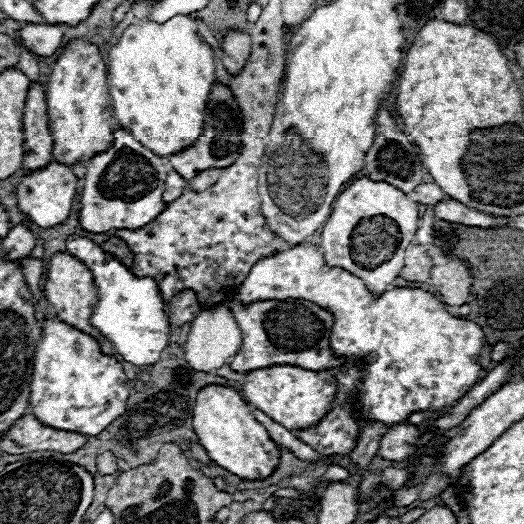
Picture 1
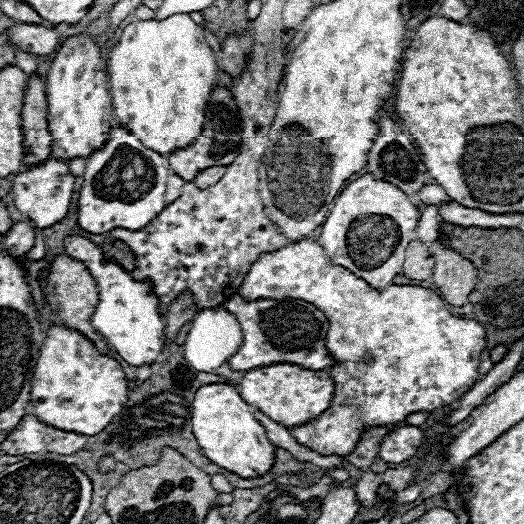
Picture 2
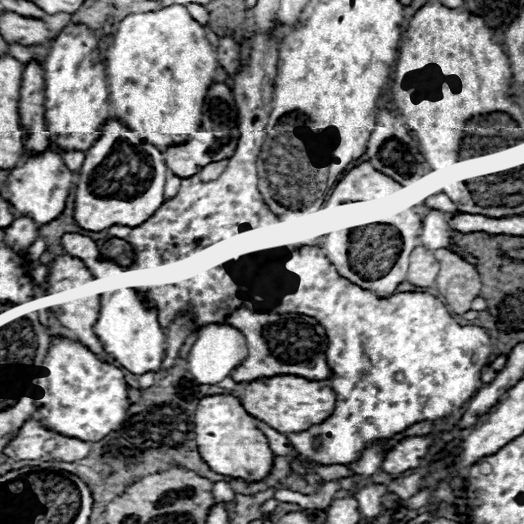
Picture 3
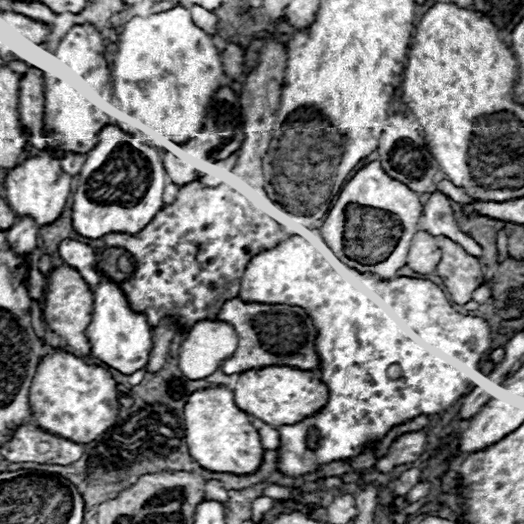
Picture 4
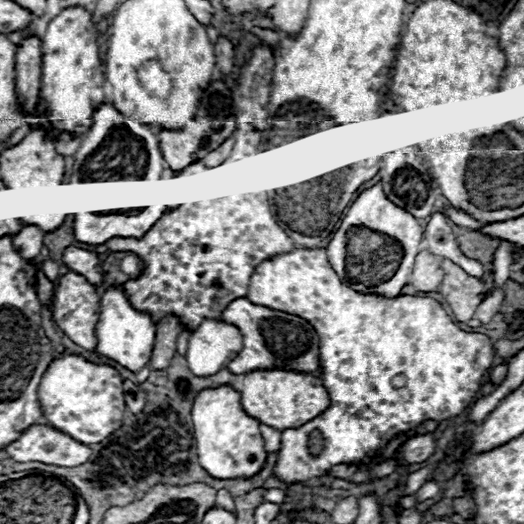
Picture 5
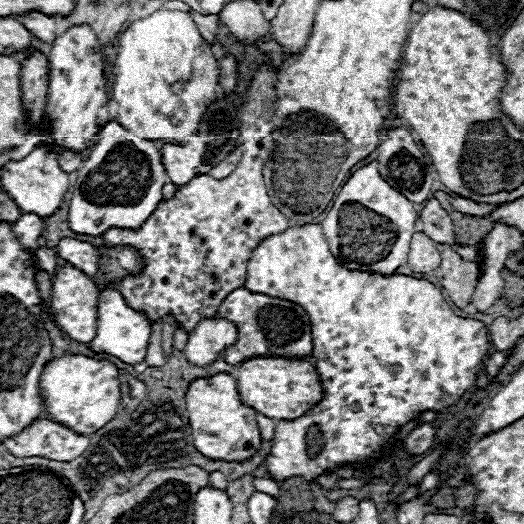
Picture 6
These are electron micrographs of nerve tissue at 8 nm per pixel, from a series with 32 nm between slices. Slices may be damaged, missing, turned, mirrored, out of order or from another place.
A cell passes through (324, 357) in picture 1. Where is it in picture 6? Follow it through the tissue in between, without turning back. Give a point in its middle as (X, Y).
(267, 327)

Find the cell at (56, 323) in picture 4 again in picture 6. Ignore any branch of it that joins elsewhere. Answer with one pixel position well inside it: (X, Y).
(74, 300)

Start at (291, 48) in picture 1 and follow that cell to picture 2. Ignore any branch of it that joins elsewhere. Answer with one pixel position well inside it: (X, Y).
(342, 65)

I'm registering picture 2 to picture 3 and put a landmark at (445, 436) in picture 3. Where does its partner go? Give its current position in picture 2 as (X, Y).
(442, 427)

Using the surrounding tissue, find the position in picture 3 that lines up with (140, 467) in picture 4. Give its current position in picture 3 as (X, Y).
(148, 467)

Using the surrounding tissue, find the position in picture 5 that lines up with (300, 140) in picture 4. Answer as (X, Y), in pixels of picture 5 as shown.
(291, 131)

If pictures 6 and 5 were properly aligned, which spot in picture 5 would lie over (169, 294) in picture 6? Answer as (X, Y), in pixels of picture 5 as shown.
(170, 297)

